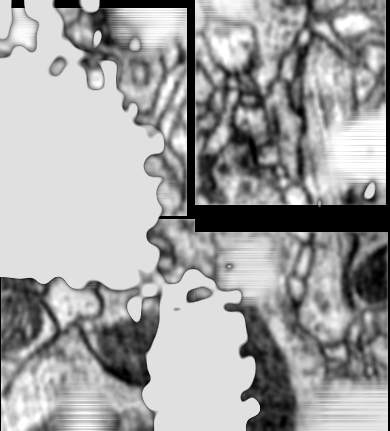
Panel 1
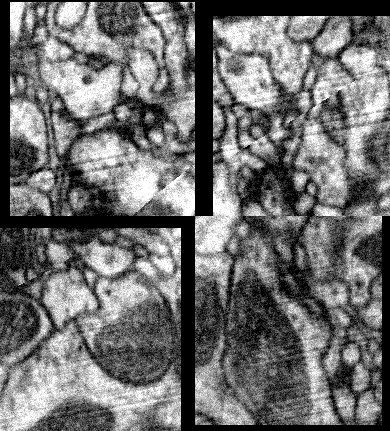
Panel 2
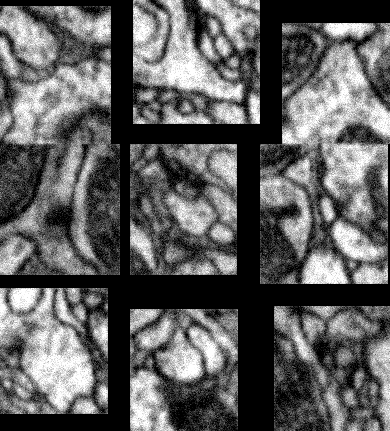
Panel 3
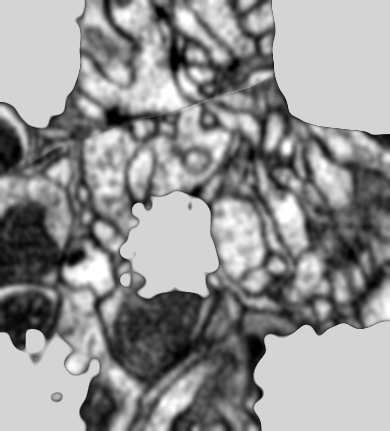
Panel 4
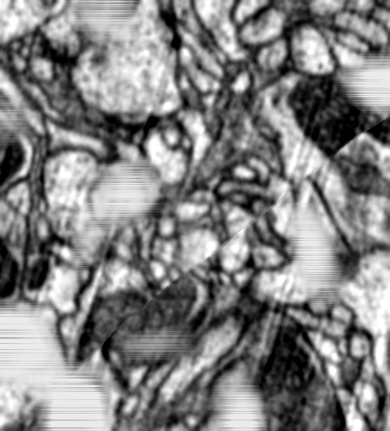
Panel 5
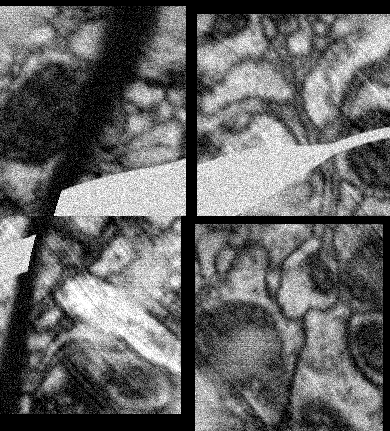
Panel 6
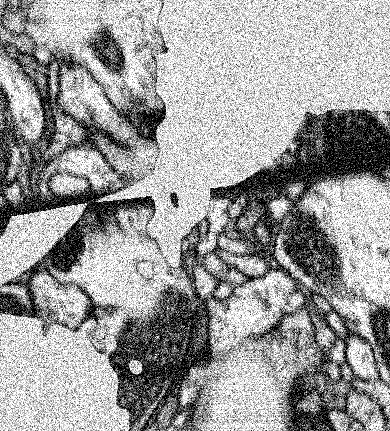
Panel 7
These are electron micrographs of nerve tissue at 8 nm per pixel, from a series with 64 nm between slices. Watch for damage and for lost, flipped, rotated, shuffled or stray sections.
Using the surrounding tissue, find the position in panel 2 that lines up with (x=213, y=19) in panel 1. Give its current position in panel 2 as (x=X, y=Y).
(x=223, y=53)

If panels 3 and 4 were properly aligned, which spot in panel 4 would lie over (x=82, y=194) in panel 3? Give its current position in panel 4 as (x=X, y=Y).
(x=243, y=343)

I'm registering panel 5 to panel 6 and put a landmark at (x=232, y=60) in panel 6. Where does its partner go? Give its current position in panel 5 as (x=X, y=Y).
(x=105, y=100)

